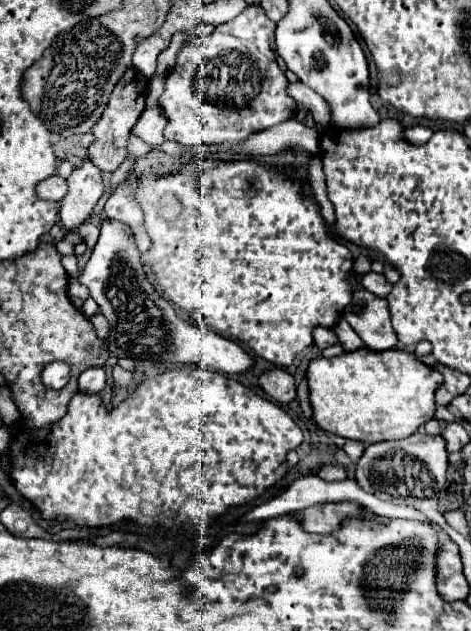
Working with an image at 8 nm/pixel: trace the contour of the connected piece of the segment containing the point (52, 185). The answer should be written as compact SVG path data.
M52 175L46 181L38 183L36 191L38 191L38 197L42 197L42 199L62 201L68 193L68 185L66 185L66 179L62 179L60 175Z

